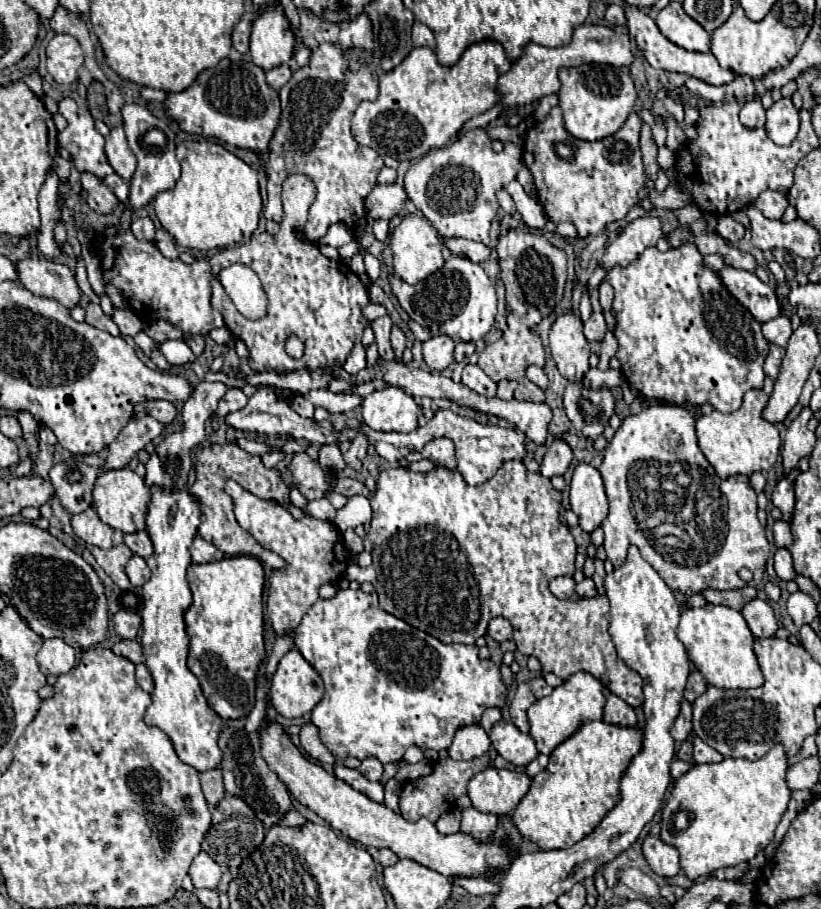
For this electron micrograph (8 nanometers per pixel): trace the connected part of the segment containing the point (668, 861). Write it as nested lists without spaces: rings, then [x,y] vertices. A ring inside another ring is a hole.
[[[647,836],[643,840],[643,856],[659,876],[677,876],[679,866],[679,850],[671,844],[665,844],[661,836]]]

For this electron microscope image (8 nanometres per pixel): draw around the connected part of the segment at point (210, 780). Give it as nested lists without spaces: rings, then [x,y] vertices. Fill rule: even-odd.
[[[211,768],[199,774],[201,778],[201,786],[203,786],[203,794],[209,802],[209,806],[217,806],[221,802],[221,798],[225,796],[225,788],[223,788],[223,780],[221,780],[221,770],[219,768]]]

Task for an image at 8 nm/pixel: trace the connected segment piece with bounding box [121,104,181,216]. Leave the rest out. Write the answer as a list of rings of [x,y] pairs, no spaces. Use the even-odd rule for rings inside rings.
[[[125,104],[121,108],[121,116],[123,116],[123,128],[127,134],[129,148],[137,156],[137,170],[133,180],[129,182],[130,203],[124,210],[131,216],[131,206],[141,208],[147,202],[151,202],[159,192],[171,190],[179,180],[181,166],[179,166],[179,160],[175,158],[175,134],[171,132],[165,120],[153,116],[145,106],[139,106],[139,104]]]

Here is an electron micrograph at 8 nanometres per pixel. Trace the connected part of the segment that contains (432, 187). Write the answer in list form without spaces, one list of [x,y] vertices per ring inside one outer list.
[[[483,128],[469,130],[449,146],[431,150],[407,170],[407,198],[415,204],[417,210],[423,212],[423,216],[443,238],[461,236],[491,246],[491,220],[499,210],[495,190],[515,180],[517,172],[523,166],[521,152],[523,150],[513,142],[505,142],[503,152],[493,152],[491,140]]]

